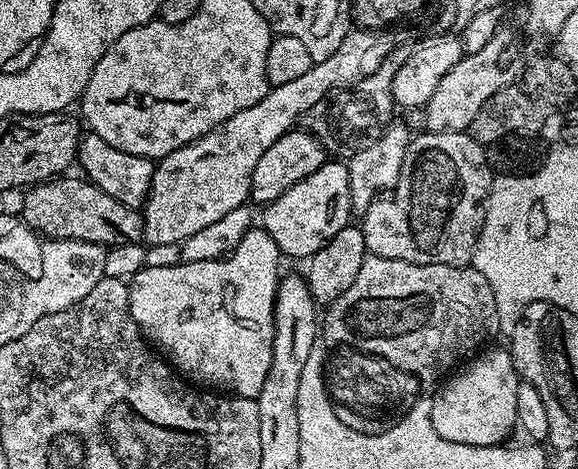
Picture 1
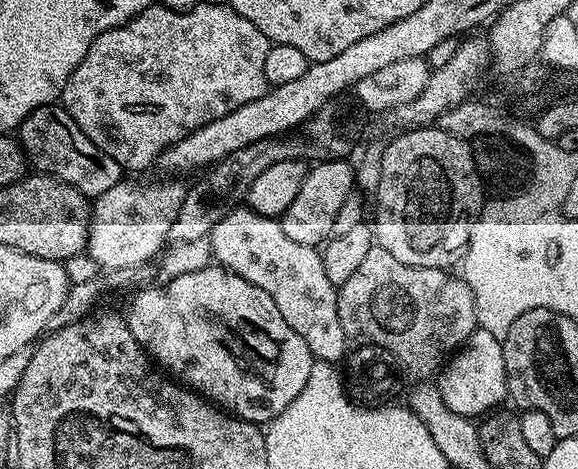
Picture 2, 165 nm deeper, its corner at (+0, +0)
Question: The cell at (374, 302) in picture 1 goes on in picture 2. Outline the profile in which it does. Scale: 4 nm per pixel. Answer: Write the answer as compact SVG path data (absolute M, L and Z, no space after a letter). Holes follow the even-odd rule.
M374 246L358 265L358 270L345 284L339 285L336 301L338 318L345 337L357 336L385 348L402 367L416 378L432 378L443 369L446 361L461 346L468 343L476 331L476 303L470 286L459 275L442 268L408 268L390 250Z

